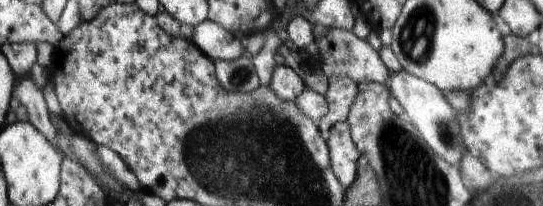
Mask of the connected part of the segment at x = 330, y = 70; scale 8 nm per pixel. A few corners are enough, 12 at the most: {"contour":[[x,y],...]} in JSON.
{"contour":[[331,28],[317,41],[328,78],[388,85],[379,52],[353,32]]}

